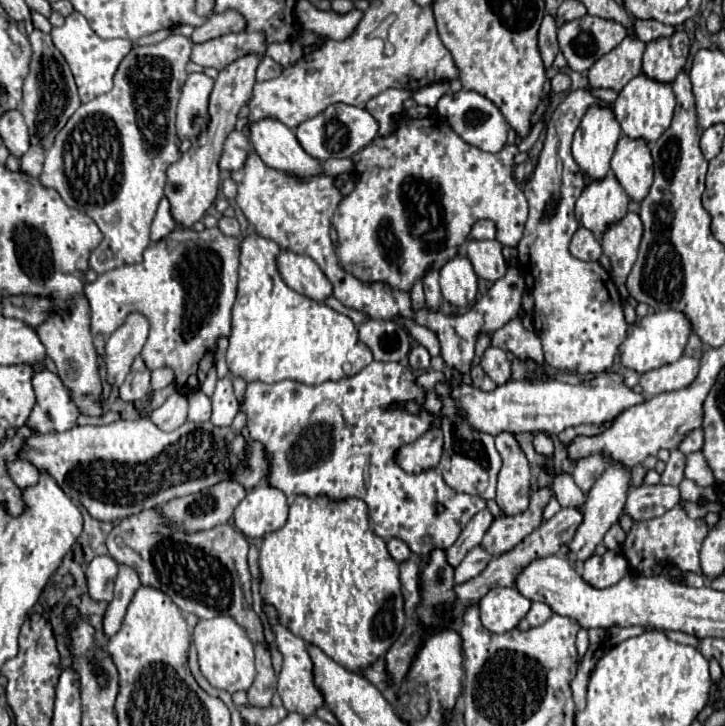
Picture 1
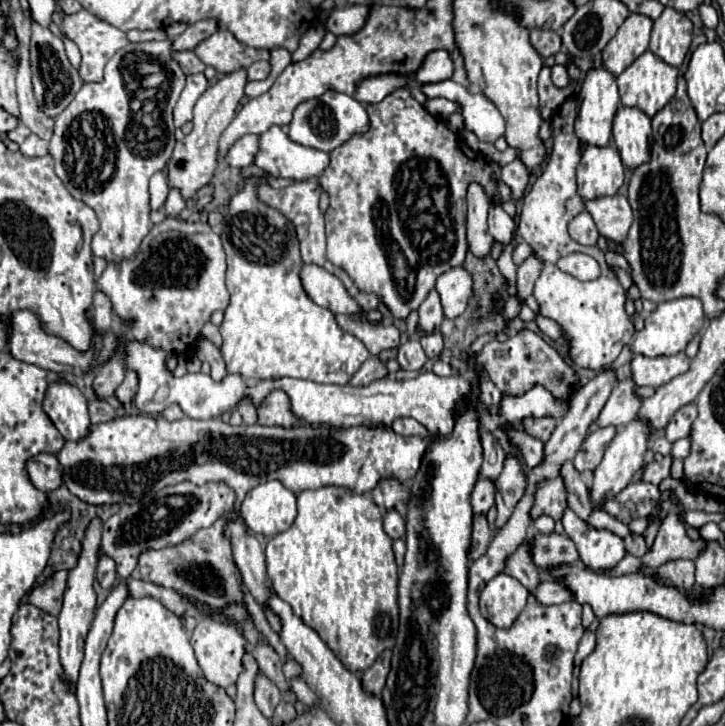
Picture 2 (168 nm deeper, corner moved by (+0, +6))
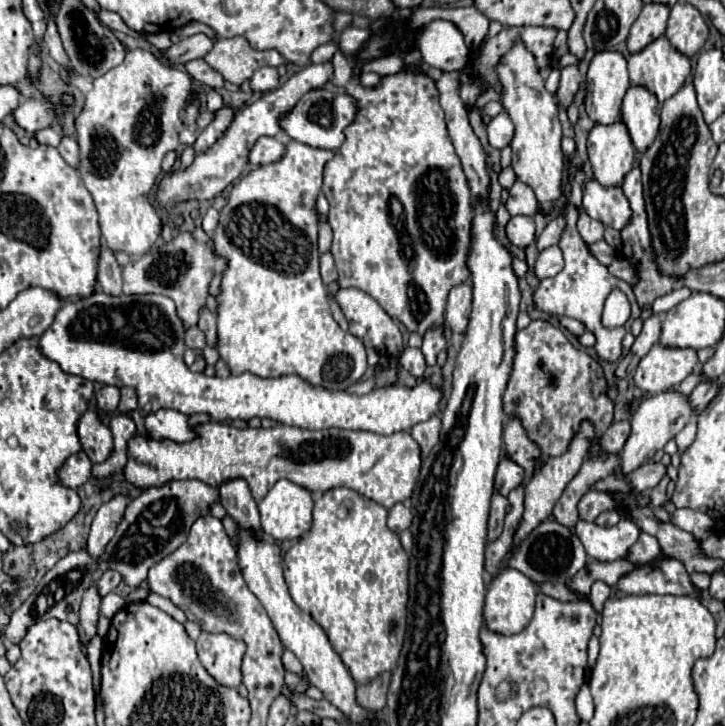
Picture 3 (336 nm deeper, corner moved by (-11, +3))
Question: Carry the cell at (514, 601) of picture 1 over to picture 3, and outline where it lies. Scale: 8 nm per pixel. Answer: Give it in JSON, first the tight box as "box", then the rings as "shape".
{"box":[485,568,537,636],"shape":[[[501,568],[499,574],[495,574],[489,582],[487,596],[485,596],[485,626],[491,632],[511,636],[519,634],[531,620],[533,608],[535,608],[535,596],[537,596],[537,586],[519,570],[513,568]]]}

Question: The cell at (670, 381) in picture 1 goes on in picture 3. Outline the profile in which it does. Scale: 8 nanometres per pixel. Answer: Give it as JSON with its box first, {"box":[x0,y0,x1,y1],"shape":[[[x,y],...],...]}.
{"box":[633,344,697,394],"shape":[[[655,344],[637,364],[633,380],[639,390],[659,394],[681,384],[697,364],[693,348],[663,348],[663,344]]]}

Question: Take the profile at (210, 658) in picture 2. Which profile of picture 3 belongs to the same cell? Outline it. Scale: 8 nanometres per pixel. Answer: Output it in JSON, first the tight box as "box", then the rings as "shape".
{"box":[197,632,243,688],"shape":[[[201,632],[201,636],[197,638],[199,660],[221,686],[237,688],[241,684],[243,650],[243,642],[227,634]]]}

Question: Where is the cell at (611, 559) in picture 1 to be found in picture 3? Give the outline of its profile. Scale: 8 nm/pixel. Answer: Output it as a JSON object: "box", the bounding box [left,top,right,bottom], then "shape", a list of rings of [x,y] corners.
{"box":[575,516,641,562],"shape":[[[625,516],[611,528],[601,528],[594,522],[581,520],[575,532],[581,544],[585,546],[585,552],[601,562],[613,562],[625,558],[629,548],[637,542],[641,534],[637,524]]]}

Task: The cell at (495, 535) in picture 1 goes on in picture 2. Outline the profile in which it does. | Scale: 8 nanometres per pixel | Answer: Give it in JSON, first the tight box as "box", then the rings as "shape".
{"box":[530,477,566,521],"shape":[[[560,477],[546,479],[536,485],[534,493],[534,505],[530,509],[530,519],[538,519],[540,515],[550,515],[554,521],[558,521],[566,507],[566,491],[564,481]]]}

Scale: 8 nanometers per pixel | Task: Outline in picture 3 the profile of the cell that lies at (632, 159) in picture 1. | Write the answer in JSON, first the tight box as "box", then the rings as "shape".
{"box":[621,86,659,152],"shape":[[[629,86],[621,106],[621,118],[627,122],[635,150],[643,152],[659,132],[659,102],[645,86]]]}

